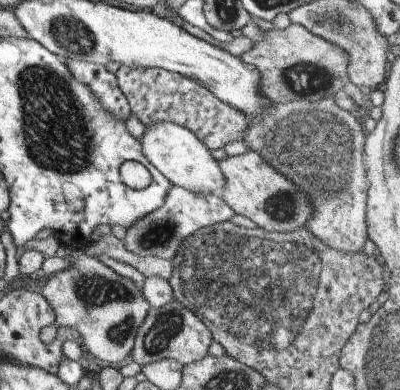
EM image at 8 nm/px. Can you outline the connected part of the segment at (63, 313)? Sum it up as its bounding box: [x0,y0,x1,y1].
[41,249,150,364]

